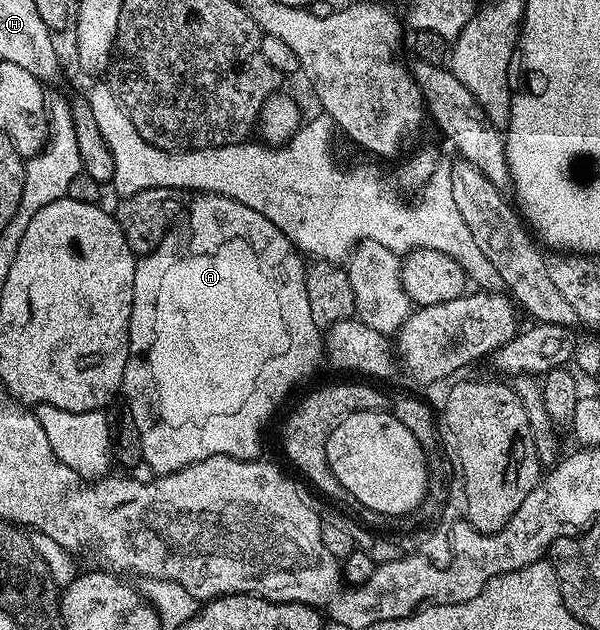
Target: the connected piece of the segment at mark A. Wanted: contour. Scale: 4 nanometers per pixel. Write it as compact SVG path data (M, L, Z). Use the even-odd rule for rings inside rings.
M197 195L194 196L194 201L189 205L189 218L185 221L185 226L176 233L170 231L165 234L160 243L154 247L151 252L144 254L138 260L135 267L135 287L133 288L133 302L131 303L131 319L129 320L129 358L127 359L127 367L123 375L123 383L121 389L123 390L123 397L125 393L125 401L127 404L127 412L135 419L135 427L141 436L141 459L147 466L150 465L157 475L164 475L166 473L174 473L188 465L199 463L203 459L211 459L215 455L223 455L224 457L234 457L240 461L251 461L262 456L261 453L261 432L265 429L265 424L269 421L269 416L276 411L281 405L281 400L300 383L304 377L309 377L317 369L317 364L323 361L323 333L318 329L315 319L311 319L311 303L307 303L307 283L305 282L305 271L307 268L306 262L303 260L302 254L299 252L297 246L293 245L287 239L287 235L283 235L283 231L279 231L279 227L275 227L275 223L271 223L271 219L267 219L264 215L259 215L259 211L251 211L251 207L247 207L238 201L232 201L226 197L219 197L216 195Z

